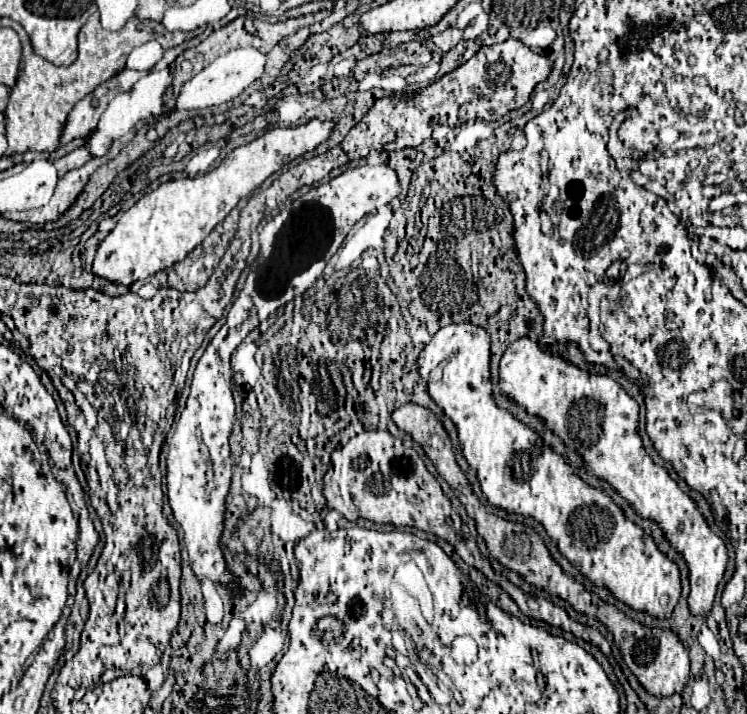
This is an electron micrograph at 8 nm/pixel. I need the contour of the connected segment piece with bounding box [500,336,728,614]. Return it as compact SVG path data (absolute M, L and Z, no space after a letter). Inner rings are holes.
M528 336L518 338L504 352L500 360L500 390L528 414L544 418L546 426L552 428L566 446L582 454L588 470L610 482L616 492L632 504L636 514L652 518L662 526L666 538L684 556L690 568L692 590L688 606L692 614L706 614L712 608L718 582L726 572L728 550L724 540L708 528L698 504L682 492L666 468L656 464L646 452L638 434L640 404L614 378L578 368Z

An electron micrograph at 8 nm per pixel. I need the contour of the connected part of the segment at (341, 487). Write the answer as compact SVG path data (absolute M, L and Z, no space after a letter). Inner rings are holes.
M366 430L332 454L332 466L324 476L324 496L328 506L346 520L366 518L376 524L408 526L436 534L438 538L448 540L466 562L468 550L478 550L474 538L464 538L460 534L460 516L454 512L452 502L442 492L438 480L426 470L418 452L408 448L402 438L394 438L388 430ZM374 466L382 474L378 492L374 492Z

